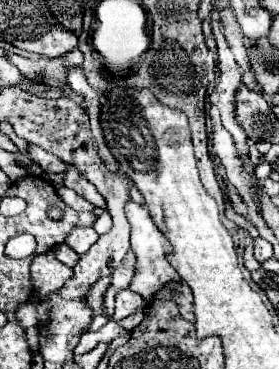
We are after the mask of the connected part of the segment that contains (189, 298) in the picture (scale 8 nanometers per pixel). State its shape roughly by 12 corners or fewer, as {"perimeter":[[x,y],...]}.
{"perimeter":[[174,282],[156,300],[174,300],[182,317],[195,323],[192,290]]}

